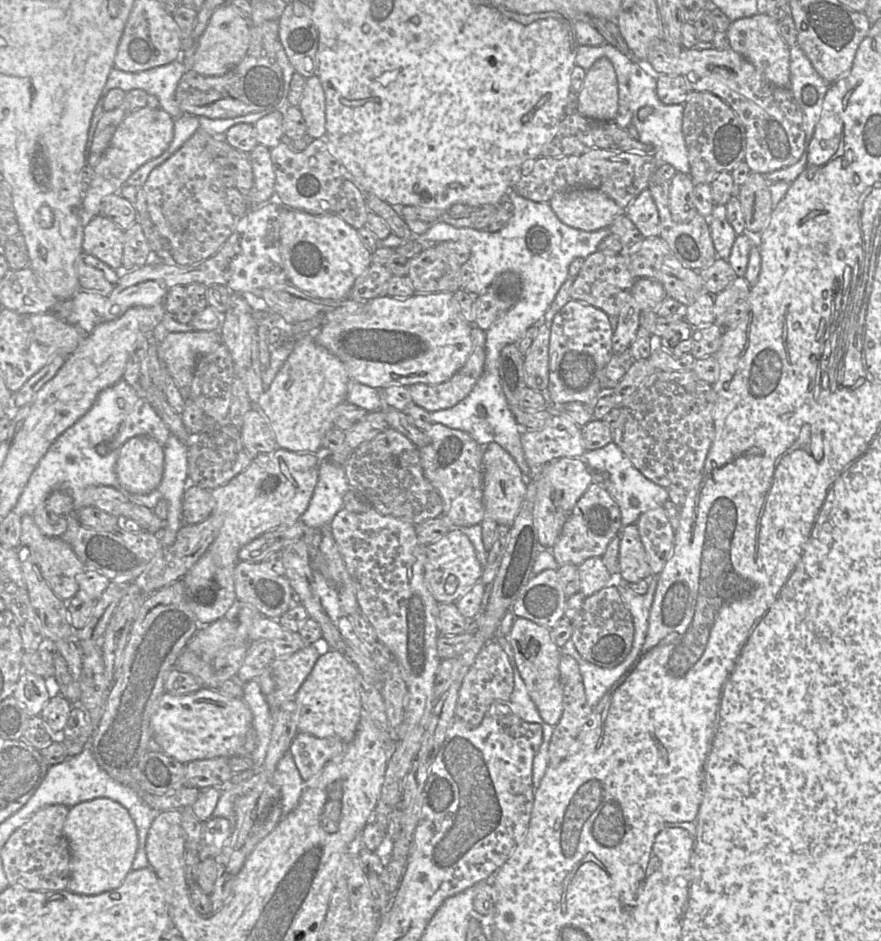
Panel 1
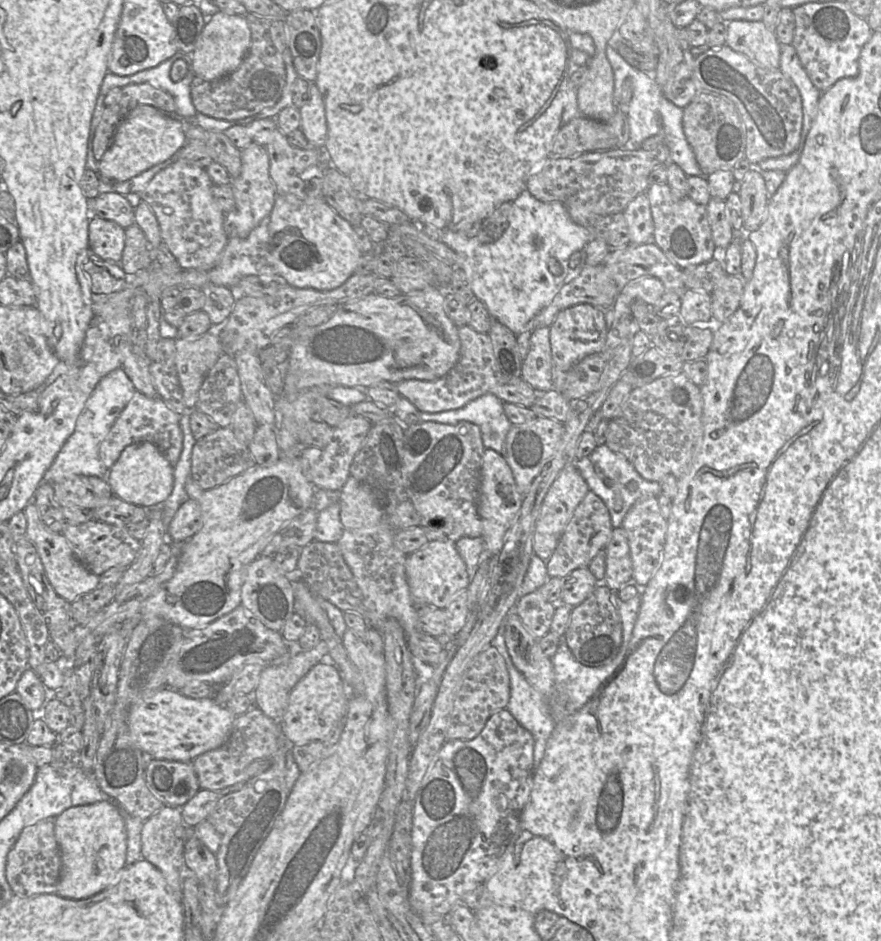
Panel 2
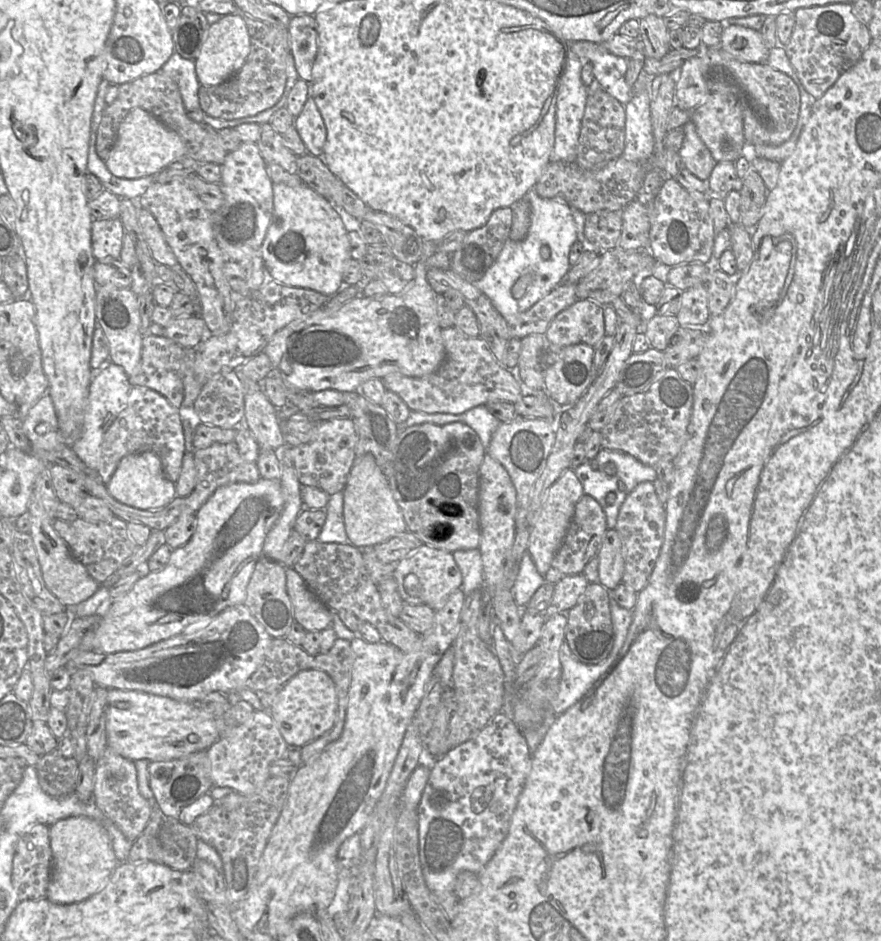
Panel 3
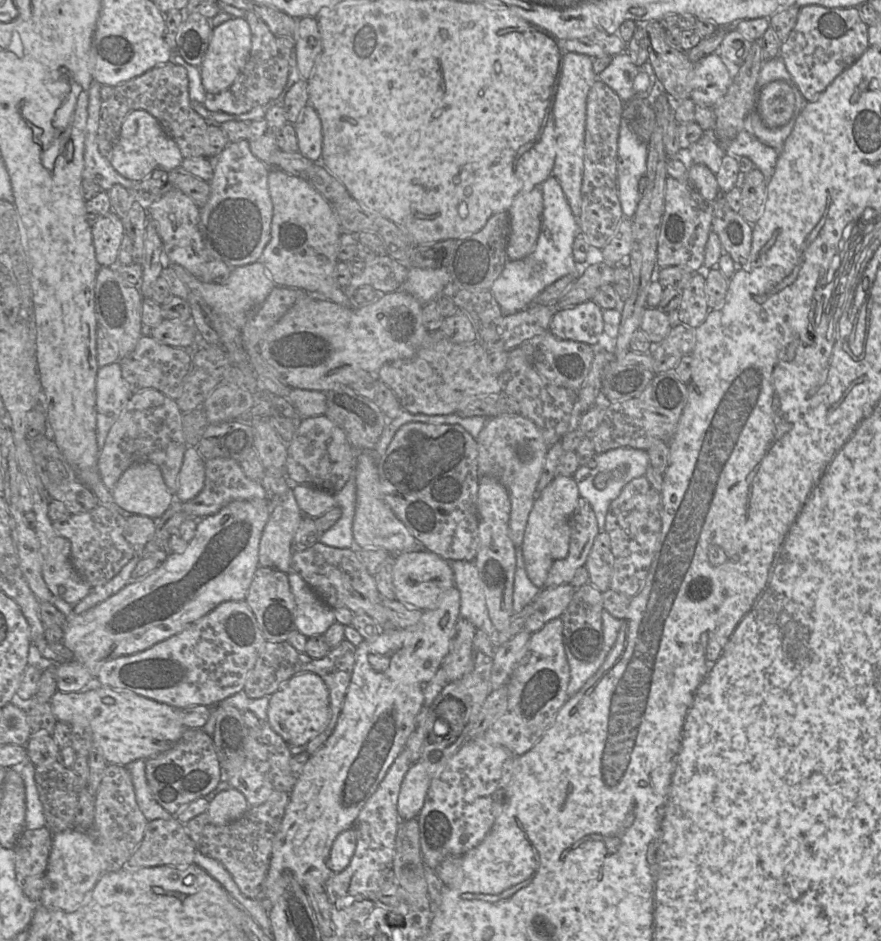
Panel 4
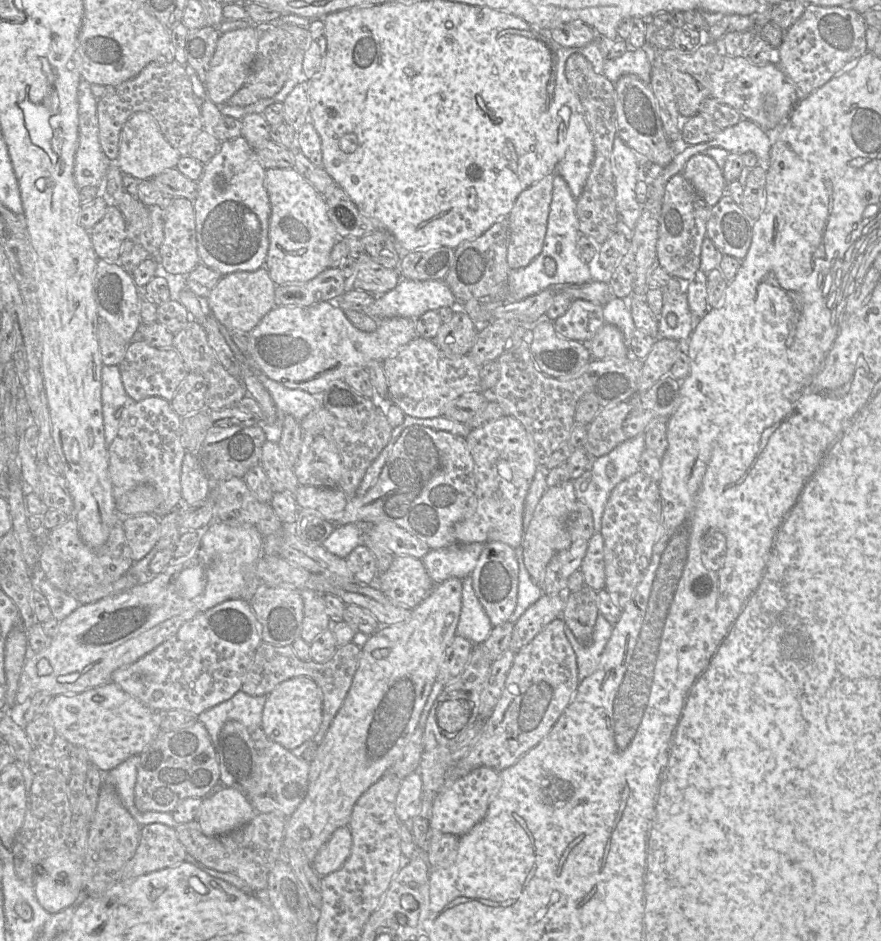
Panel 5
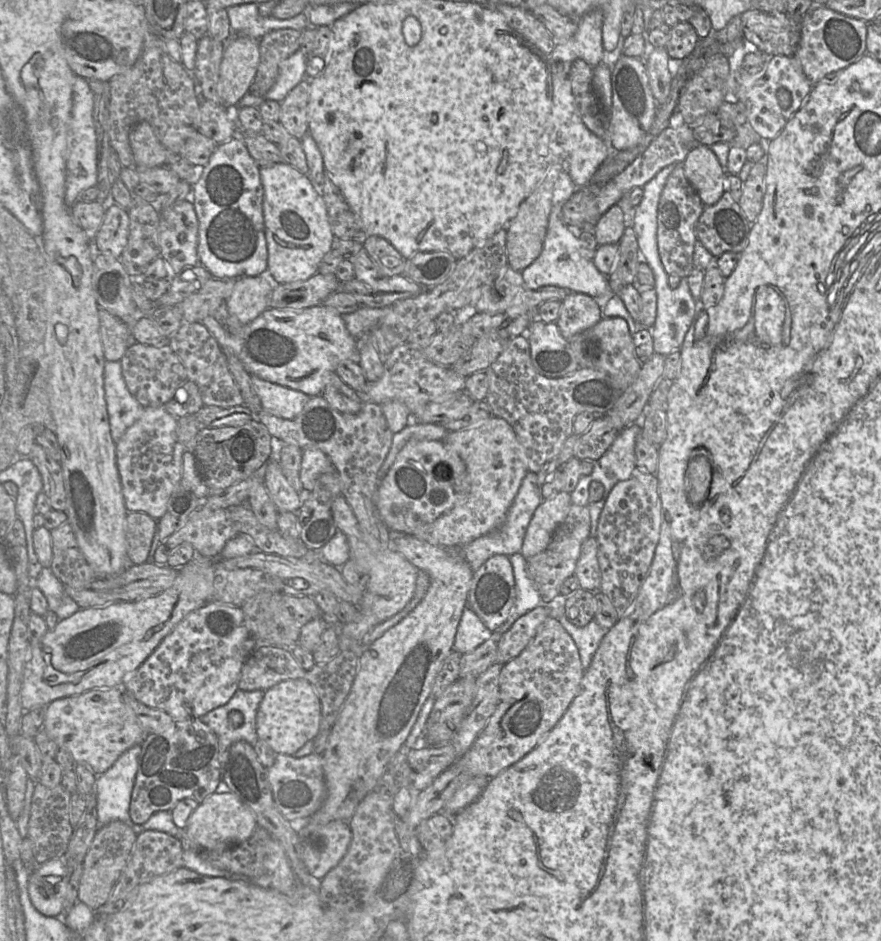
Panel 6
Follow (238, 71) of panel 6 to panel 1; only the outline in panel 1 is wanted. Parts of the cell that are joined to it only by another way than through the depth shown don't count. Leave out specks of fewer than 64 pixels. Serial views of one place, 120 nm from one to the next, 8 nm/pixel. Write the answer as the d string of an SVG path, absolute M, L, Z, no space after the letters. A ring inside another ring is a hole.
M229 2L218 7L210 17L192 58L192 69L205 76L219 76L238 65L250 45L250 23L243 12Z

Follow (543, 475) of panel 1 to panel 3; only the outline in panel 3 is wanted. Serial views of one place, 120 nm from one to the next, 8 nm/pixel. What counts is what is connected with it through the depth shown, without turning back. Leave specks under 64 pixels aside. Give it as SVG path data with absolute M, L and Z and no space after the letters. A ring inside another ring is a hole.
M566 469L561 476L547 490L533 524L527 552L532 557L537 571L545 576L551 561L563 542L570 521L573 517L575 505L584 494L582 484L576 477L574 469Z

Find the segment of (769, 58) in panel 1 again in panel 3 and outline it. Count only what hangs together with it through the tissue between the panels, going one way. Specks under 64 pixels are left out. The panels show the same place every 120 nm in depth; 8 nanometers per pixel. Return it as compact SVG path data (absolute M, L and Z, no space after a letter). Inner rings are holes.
M734 24L724 28L719 47L736 59L749 63L766 63L770 52L760 31Z

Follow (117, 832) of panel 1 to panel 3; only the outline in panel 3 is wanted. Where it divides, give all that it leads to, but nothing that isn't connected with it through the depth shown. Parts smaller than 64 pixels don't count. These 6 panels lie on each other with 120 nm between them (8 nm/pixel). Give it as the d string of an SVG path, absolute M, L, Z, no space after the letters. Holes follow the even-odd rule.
M84 815L61 819L49 827L52 870L46 897L63 905L90 898L106 884L119 864L107 830Z

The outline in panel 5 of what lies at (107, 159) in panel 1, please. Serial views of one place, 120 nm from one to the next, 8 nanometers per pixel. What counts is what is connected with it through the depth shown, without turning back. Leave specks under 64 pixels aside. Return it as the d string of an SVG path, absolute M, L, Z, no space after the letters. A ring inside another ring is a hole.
M136 112L125 123L119 145L119 155L114 162L121 172L139 181L152 179L167 169L176 168L181 155L165 139L155 119L147 112Z

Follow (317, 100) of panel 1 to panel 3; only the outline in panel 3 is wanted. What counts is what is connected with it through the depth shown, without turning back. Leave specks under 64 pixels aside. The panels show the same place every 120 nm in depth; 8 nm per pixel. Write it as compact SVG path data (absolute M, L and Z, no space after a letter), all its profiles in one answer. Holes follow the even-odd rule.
M309 96L302 111L294 119L294 127L304 142L307 153L324 158L327 129L313 97Z

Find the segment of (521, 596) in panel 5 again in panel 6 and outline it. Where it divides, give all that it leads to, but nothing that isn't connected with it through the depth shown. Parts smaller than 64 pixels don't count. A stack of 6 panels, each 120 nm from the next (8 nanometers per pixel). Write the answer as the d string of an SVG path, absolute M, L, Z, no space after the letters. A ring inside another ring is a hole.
M521 552L514 553L509 558L514 573L516 598L508 618L496 630L500 634L507 632L520 616L543 604L541 595L527 573L527 559Z

